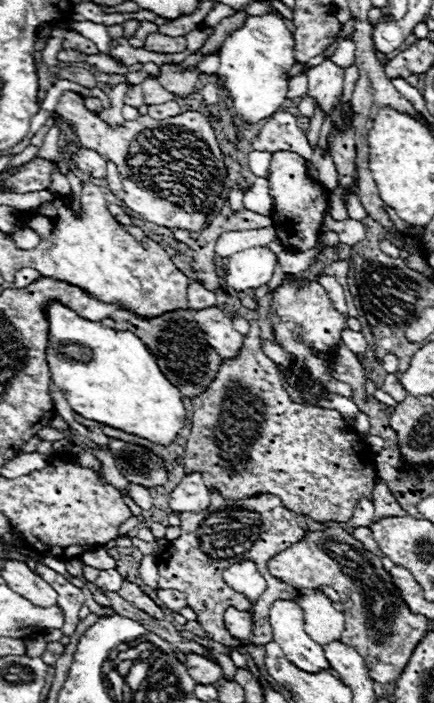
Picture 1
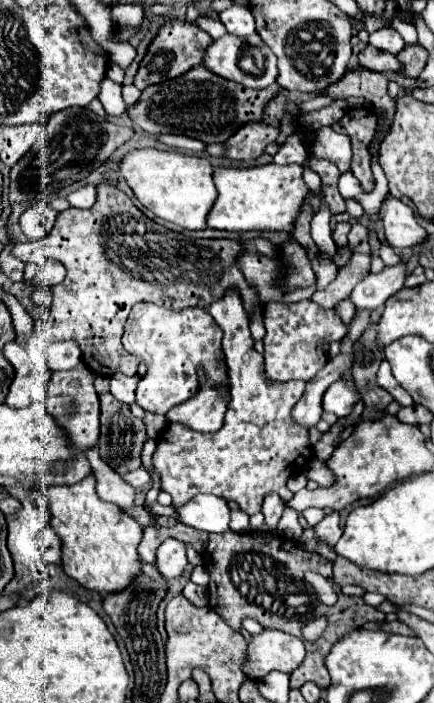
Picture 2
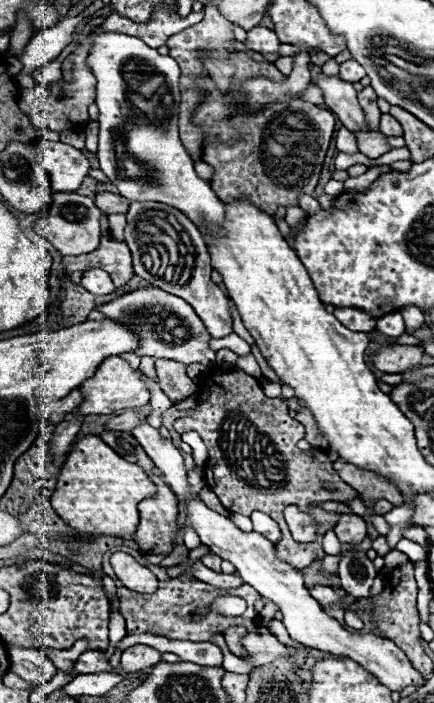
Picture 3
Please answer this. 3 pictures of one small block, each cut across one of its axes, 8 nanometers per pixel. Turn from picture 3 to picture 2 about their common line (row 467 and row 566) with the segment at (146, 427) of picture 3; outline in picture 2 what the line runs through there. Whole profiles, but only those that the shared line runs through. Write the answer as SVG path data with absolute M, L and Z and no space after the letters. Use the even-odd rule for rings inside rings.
M168 538L156 550L156 568L166 580L174 580L182 574L184 566L188 564L186 552L180 540Z

